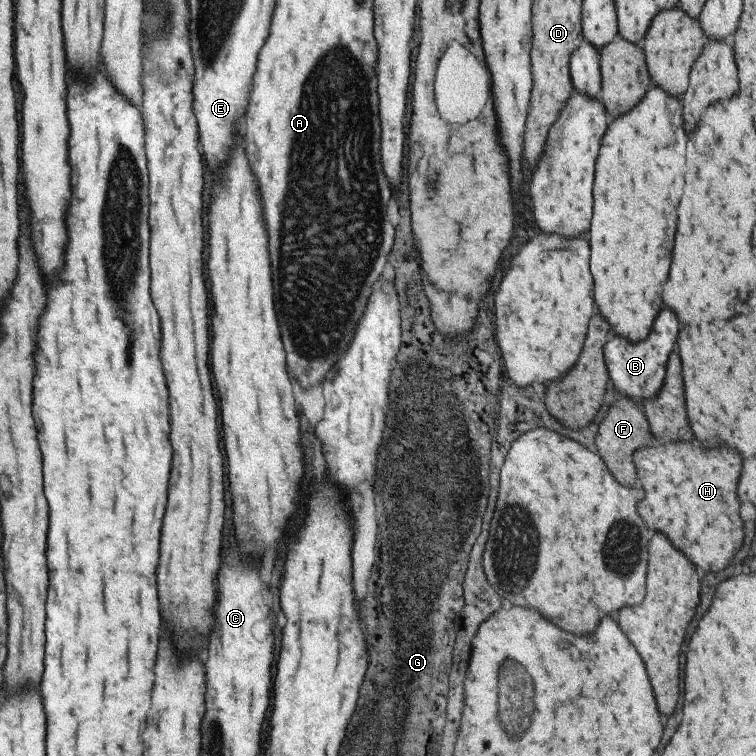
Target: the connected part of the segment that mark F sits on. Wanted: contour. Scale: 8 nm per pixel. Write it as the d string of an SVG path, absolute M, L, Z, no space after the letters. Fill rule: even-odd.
M619 397L600 420L594 442L603 464L607 466L611 476L623 486L633 486L635 482L635 470L631 462L635 450L655 444L644 411L640 412L639 406L627 397Z

